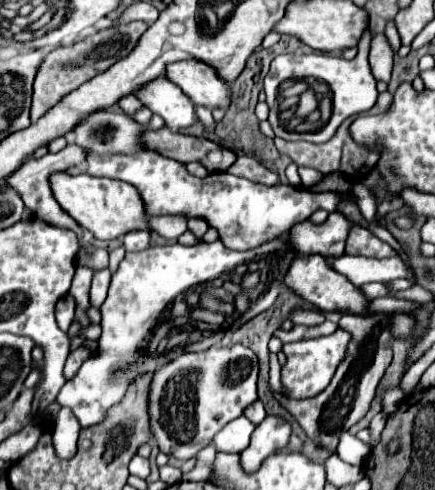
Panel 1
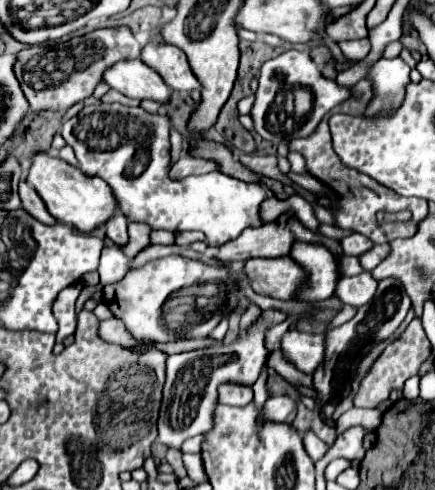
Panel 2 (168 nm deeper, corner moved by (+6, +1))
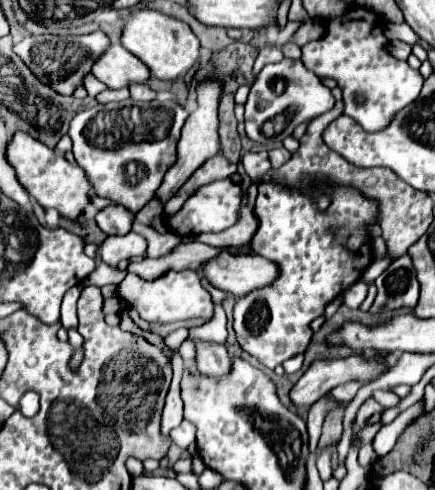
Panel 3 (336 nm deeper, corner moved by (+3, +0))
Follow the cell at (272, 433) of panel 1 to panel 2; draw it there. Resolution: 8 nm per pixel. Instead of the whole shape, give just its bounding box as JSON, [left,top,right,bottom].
[262,396,296,422]

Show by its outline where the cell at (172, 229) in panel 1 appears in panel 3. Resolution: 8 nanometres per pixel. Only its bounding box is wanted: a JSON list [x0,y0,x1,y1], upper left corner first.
[101,233,147,265]

